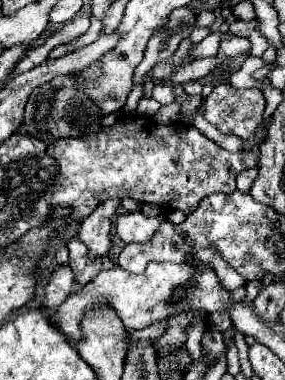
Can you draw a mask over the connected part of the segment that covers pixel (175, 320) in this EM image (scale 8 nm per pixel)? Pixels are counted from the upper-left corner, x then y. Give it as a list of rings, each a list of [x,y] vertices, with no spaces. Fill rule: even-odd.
[[[187,311],[187,313],[179,313],[179,315],[173,315],[169,319],[169,327],[167,331],[153,341],[153,347],[157,351],[157,355],[169,355],[171,351],[175,351],[177,347],[183,347],[187,337],[185,337],[185,327],[191,323],[193,315],[201,315],[201,317],[207,317],[205,313],[201,311]]]

